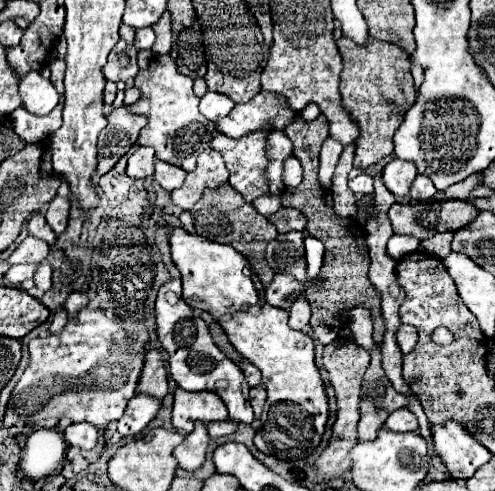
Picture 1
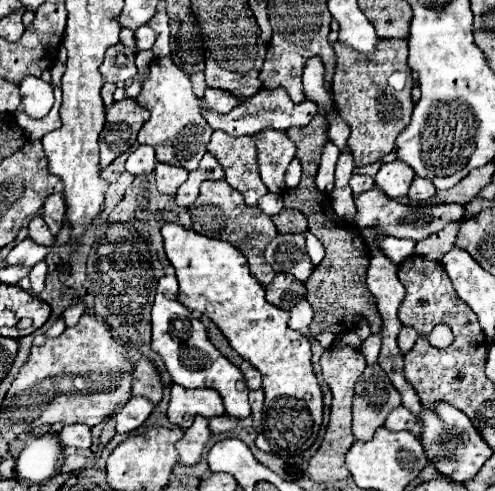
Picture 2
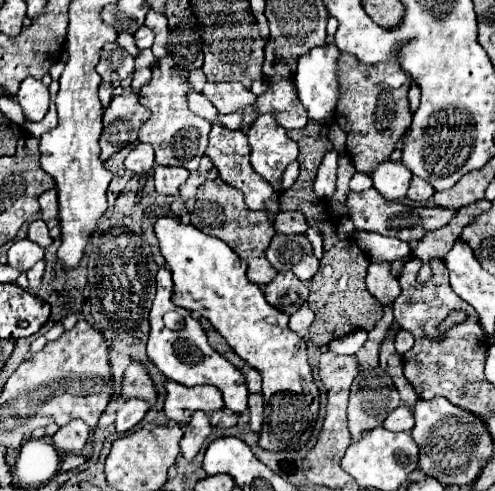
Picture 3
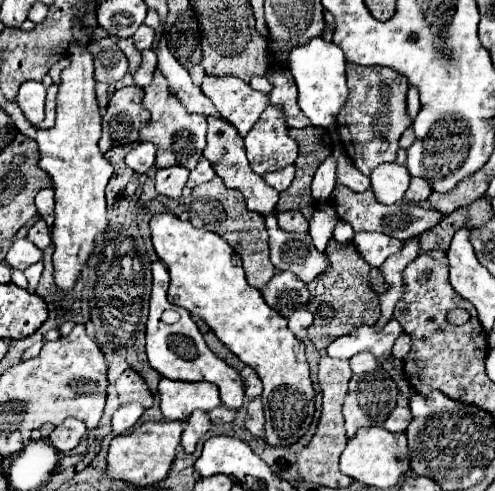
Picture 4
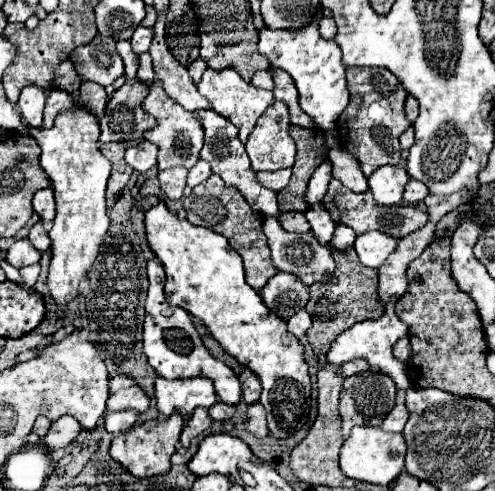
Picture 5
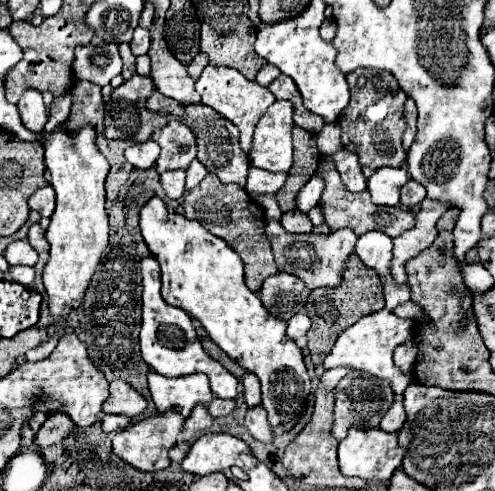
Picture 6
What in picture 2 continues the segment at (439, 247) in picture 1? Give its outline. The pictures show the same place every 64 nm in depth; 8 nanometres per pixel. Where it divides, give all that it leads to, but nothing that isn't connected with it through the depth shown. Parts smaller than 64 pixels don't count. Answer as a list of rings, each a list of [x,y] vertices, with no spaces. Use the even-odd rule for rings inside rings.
[[[448,224],[444,230],[428,236],[426,240],[420,240],[416,244],[416,254],[424,256],[428,260],[440,262],[444,258],[444,254],[454,248],[454,238],[456,238],[458,228],[460,228],[460,224]]]

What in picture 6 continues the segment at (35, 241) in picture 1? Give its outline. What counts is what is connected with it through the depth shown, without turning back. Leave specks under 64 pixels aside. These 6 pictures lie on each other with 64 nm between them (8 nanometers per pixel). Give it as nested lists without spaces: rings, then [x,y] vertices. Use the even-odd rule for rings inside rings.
[[[14,240],[8,244],[4,258],[10,266],[34,266],[38,262],[38,252],[28,244],[28,240]]]

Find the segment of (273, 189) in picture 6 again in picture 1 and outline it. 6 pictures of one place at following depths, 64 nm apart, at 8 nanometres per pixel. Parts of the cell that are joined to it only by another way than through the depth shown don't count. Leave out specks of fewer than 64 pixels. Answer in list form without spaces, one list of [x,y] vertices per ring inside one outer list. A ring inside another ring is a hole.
[[[288,156],[284,160],[284,172],[282,172],[282,180],[288,188],[296,188],[302,180],[302,166],[294,156]]]

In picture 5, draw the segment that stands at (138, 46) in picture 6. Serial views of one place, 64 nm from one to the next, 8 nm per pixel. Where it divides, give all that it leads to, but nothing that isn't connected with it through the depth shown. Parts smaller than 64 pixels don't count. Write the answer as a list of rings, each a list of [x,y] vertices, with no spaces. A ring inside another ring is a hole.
[[[140,26],[134,30],[134,36],[132,36],[132,48],[136,54],[142,54],[150,48],[150,42],[154,38],[154,30],[152,28],[146,28],[146,26]]]

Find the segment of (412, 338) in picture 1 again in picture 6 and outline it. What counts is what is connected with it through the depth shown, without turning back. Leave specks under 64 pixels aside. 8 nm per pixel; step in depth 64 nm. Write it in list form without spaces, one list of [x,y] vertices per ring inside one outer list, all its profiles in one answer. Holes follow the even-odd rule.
[[[406,340],[394,350],[394,362],[398,368],[402,368],[406,374],[412,376],[412,366],[416,362],[416,344],[412,340]]]

